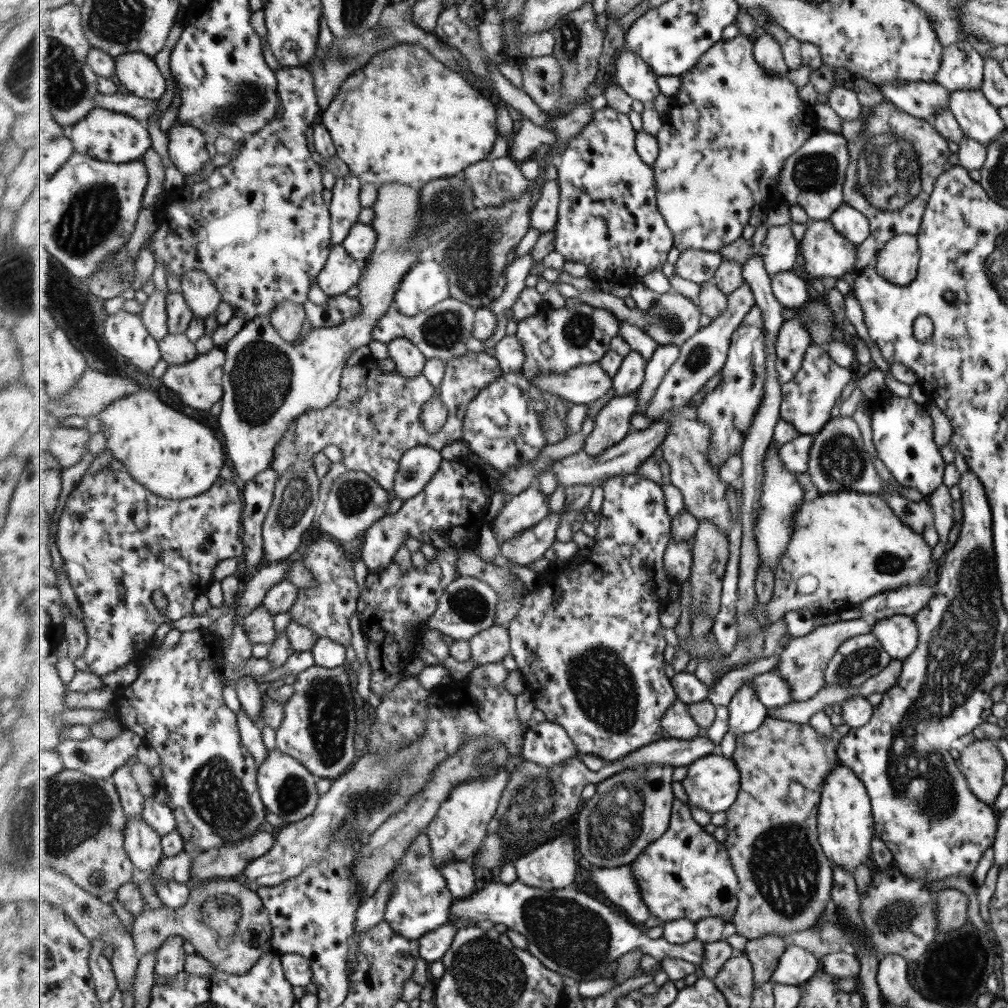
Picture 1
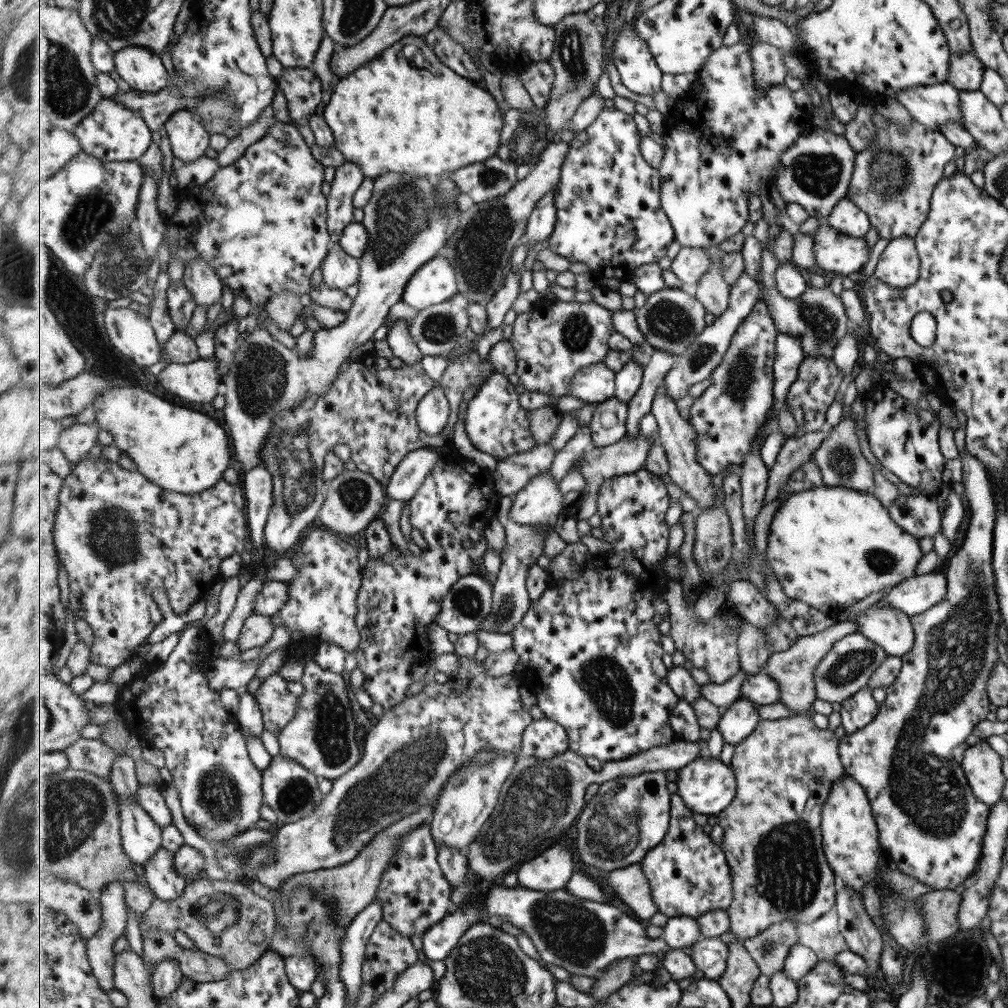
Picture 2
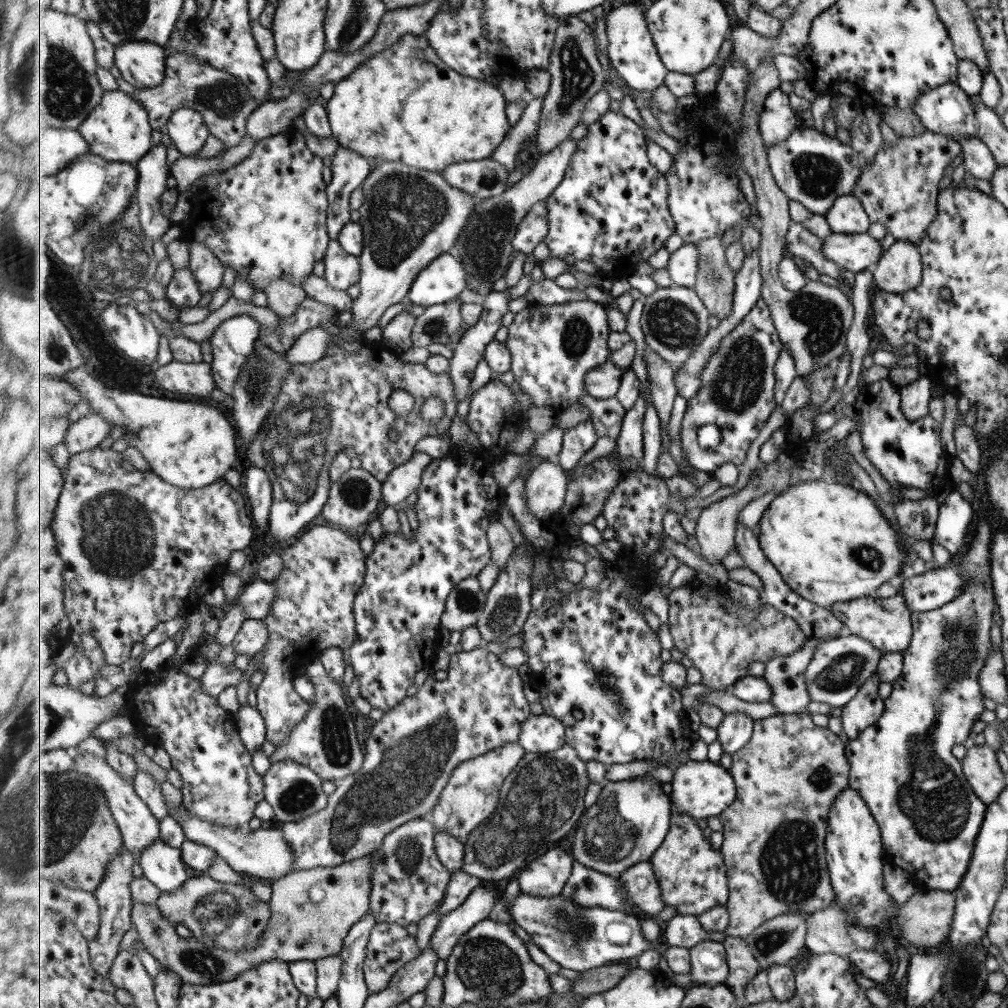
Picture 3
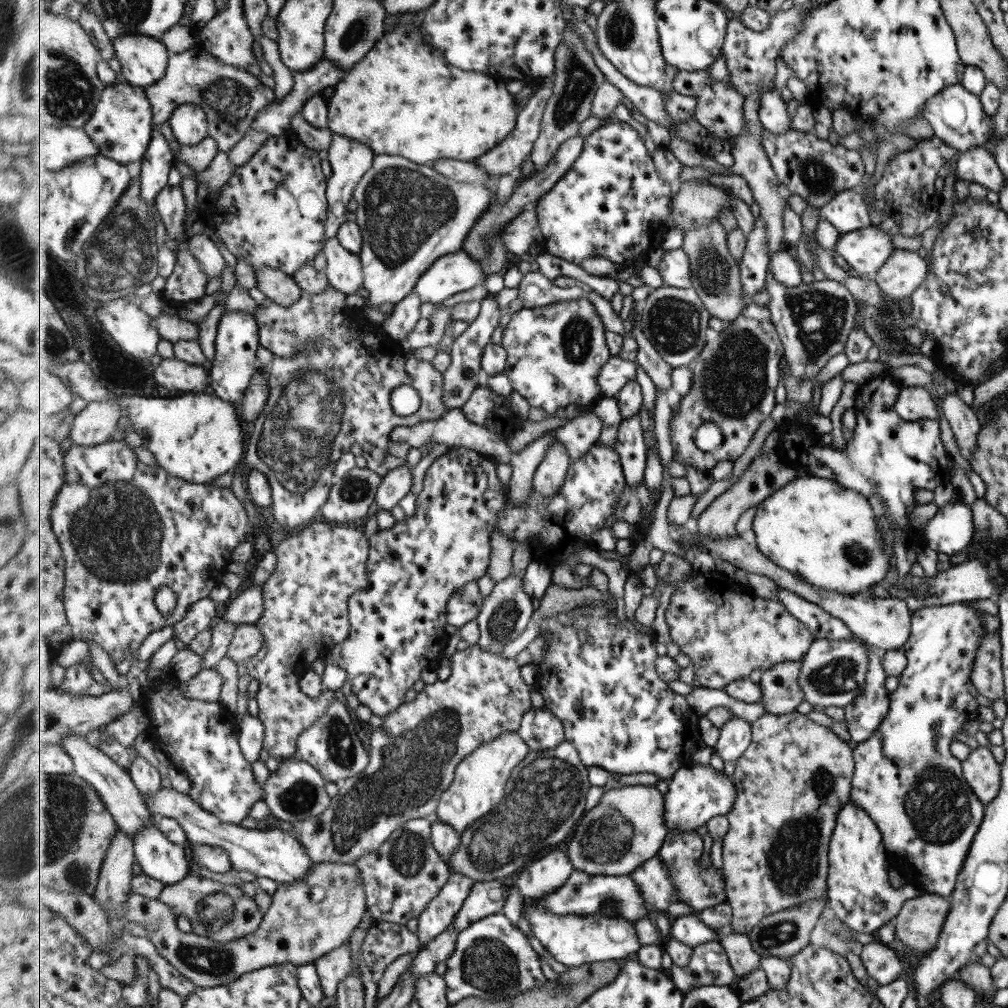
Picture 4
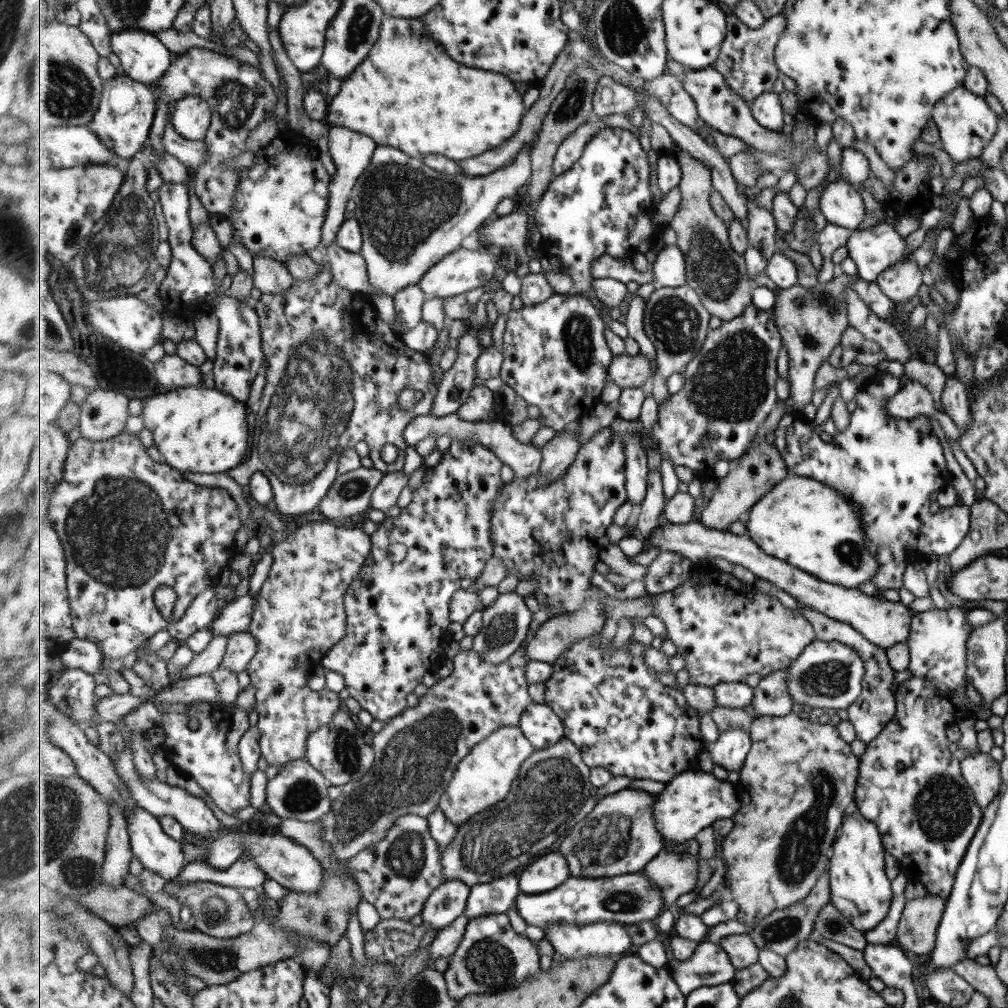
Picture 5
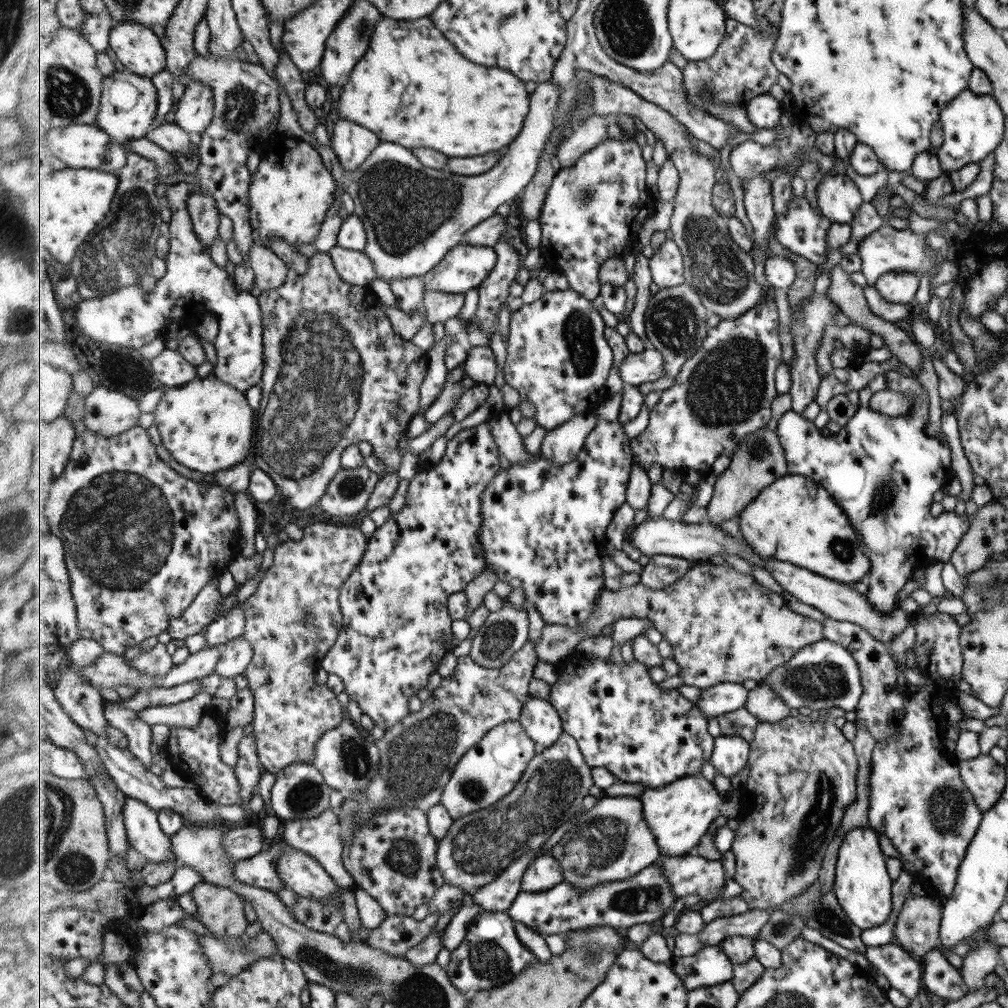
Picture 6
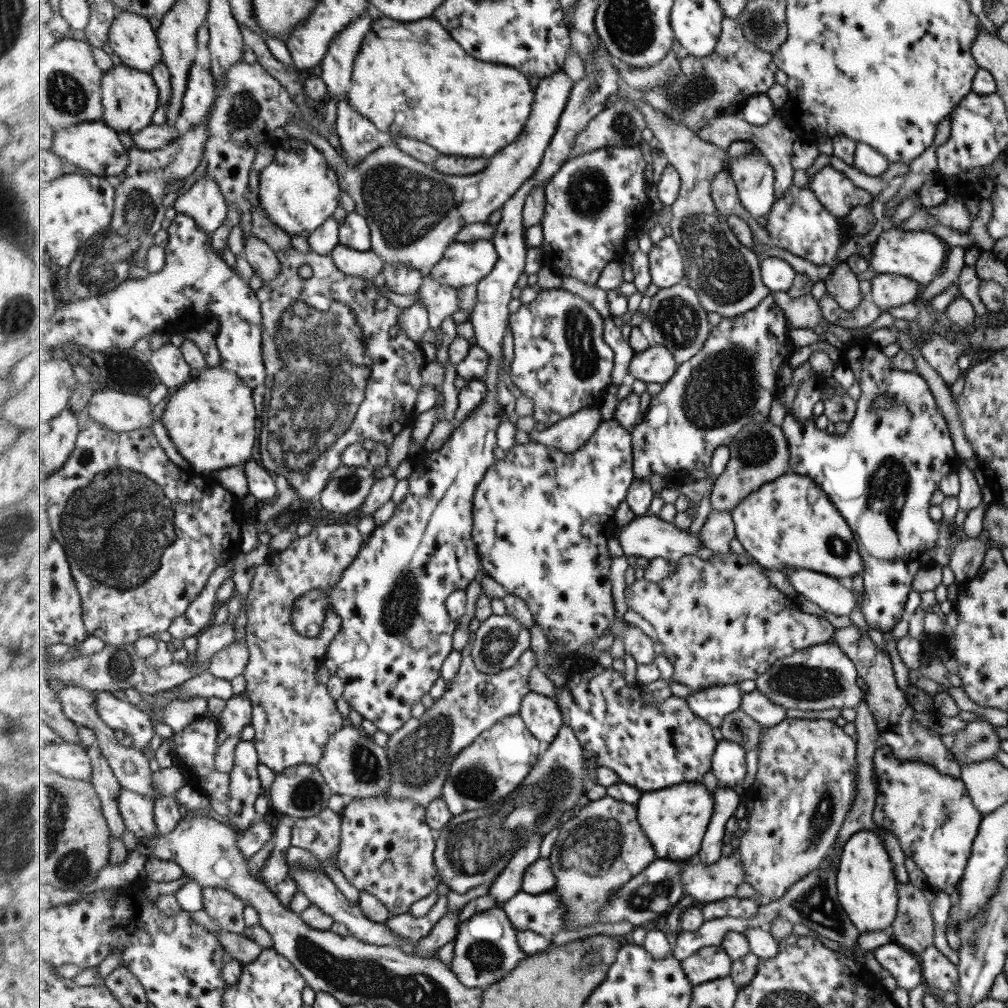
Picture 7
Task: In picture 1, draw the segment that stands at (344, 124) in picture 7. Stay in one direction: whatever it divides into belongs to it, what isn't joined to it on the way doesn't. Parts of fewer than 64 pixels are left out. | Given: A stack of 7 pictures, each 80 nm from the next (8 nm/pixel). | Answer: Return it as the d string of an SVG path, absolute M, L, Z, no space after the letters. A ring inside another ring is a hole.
M350 172L349 176L338 177L331 189L332 199L329 206L332 214L333 246L342 245L353 226L359 222L362 185L358 174Z

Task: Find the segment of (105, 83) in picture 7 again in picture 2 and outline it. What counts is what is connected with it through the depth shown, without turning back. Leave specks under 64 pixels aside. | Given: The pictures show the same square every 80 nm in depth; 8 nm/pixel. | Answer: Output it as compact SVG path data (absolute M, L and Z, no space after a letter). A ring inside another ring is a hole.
M105 97L96 106L94 112L76 126L73 133L79 139L83 153L93 155L105 162L117 162L121 166L125 162L139 161L143 158L143 154L153 144L151 131L140 112L127 108L112 97Z

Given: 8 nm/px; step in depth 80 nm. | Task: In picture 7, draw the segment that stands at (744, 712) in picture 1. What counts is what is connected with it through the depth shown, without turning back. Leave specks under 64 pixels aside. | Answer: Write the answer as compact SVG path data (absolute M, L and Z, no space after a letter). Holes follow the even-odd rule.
M720 740L712 760L712 770L725 788L735 788L747 776L747 751L738 742Z

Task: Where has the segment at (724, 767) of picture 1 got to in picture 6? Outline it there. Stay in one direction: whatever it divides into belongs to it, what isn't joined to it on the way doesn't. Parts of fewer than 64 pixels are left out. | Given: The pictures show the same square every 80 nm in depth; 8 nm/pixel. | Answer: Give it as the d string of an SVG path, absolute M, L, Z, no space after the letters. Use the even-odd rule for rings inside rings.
M702 774L681 778L680 781L659 789L647 789L641 802L644 805L645 822L655 834L663 856L691 854L703 836L710 831L715 819L719 816L737 819L746 803L744 796L737 790L733 790L731 798L727 800L725 796L721 796L715 783L709 782Z

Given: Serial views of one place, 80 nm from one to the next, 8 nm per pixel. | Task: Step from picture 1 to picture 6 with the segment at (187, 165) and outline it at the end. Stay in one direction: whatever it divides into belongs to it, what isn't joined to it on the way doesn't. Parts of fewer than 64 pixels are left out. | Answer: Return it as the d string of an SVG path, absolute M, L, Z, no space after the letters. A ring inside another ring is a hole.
M191 81L177 96L171 119L193 137L201 137L213 122L214 96L211 87Z

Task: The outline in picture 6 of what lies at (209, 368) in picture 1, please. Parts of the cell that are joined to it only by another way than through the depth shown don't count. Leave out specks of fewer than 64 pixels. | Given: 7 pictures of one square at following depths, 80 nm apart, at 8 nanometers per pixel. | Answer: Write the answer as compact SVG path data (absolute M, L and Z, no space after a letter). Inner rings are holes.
M164 348L163 352L151 361L154 373L166 389L182 387L198 378L197 367L190 364L179 350Z

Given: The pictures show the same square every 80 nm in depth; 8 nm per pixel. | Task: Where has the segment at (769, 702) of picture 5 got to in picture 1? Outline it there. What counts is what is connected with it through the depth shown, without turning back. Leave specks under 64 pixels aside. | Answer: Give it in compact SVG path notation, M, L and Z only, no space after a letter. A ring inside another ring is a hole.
M867 619L842 620L827 625L819 625L803 636L792 637L791 642L779 654L780 662L775 669L779 669L787 682L790 682L794 701L807 700L824 686L824 668L839 645L852 636L869 633L871 627L870 621Z

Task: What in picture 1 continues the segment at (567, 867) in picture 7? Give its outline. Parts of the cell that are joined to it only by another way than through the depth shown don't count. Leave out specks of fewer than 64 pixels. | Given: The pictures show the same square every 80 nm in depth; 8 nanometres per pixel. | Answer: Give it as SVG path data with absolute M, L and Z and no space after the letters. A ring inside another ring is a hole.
M637 766L623 770L621 774L601 782L597 785L596 793L589 799L589 804L579 816L577 828L579 830L579 850L593 867L617 868L629 865L648 848L652 842L661 839L668 833L672 824L672 808L676 799L673 794L673 766Z

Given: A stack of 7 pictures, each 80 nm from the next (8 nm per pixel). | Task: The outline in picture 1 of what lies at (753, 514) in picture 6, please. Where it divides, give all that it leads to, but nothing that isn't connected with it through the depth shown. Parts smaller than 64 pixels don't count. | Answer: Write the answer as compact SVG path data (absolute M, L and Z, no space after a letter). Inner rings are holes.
M839 491L829 494L817 494L804 498L794 516L794 533L789 548L781 557L776 570L772 598L761 606L755 602L755 618L763 625L766 616L769 623L777 622L792 610L807 609L819 614L835 614L843 612L849 606L858 604L866 598L879 593L895 590L902 586L913 586L922 578L934 574L936 566L931 564L931 547L929 547L921 533L911 530L901 522L898 516L887 506L879 495L867 494L859 491ZM811 574L817 580L817 587L813 592L799 595L797 593L797 578Z

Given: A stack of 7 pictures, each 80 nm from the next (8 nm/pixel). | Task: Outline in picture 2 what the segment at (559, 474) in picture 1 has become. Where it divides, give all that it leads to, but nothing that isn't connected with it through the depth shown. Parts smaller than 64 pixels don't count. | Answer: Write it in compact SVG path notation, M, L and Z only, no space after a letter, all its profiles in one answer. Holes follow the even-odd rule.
M641 433L636 436L636 439L630 439L629 437L623 438L617 442L617 444L606 447L593 447L593 450L589 452L585 451L581 458L577 460L578 468L582 473L583 480L585 482L583 499L572 513L573 519L585 520L588 519L593 513L597 512L597 500L598 494L602 484L613 476L625 475L641 470L646 465L647 456L649 456L649 450L651 450L652 442L648 436Z

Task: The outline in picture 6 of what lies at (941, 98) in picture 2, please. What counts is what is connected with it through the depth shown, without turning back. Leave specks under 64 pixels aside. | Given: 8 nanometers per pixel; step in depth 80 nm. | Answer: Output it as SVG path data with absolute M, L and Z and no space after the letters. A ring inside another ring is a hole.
M969 89L961 90L939 111L938 121L941 124L943 141L935 149L943 173L959 170L965 164L977 164L986 154L1003 141L1003 113L997 101L989 95L976 95Z

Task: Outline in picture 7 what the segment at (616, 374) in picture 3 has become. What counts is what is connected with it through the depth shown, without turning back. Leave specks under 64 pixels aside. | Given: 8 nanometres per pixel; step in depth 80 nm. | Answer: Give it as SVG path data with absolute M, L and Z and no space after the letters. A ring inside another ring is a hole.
M655 345L653 348L645 350L645 352L637 353L635 358L633 358L633 362L629 365L630 380L635 378L645 383L658 382L666 384L673 378L678 366L675 357L673 357L669 349L665 349L665 347L661 347L661 345Z

